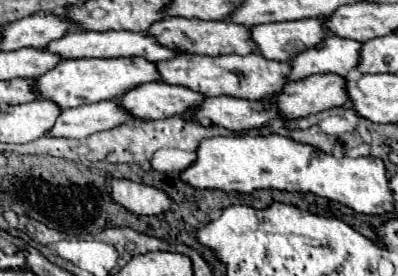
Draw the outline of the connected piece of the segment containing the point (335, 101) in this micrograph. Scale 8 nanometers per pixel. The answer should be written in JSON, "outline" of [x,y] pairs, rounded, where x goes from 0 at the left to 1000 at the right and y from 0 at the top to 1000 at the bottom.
{"outline":[[[839,264],[779,272],[754,293],[729,293],[683,366],[719,431],[754,431],[779,409],[859,388],[874,373],[869,286]]]}

